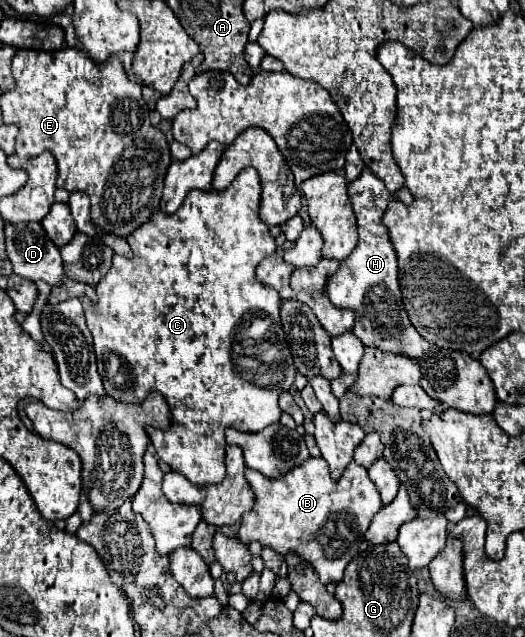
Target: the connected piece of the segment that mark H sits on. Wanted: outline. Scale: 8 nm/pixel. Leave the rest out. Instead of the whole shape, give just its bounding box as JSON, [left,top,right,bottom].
[326,168,432,362]

